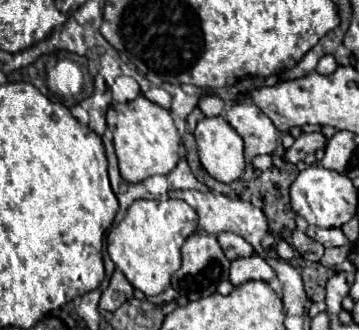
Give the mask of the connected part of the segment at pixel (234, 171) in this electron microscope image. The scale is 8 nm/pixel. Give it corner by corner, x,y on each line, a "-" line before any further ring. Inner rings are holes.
221,116
203,118
195,128
199,160
219,182
235,182
245,170
243,140

